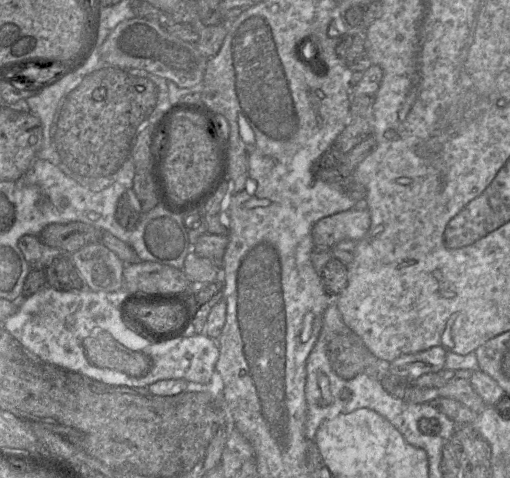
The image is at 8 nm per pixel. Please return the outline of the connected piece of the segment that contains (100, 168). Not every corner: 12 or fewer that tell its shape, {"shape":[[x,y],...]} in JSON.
{"shape":[[116,66],[58,104],[52,138],[74,172],[130,156],[158,87]]}

